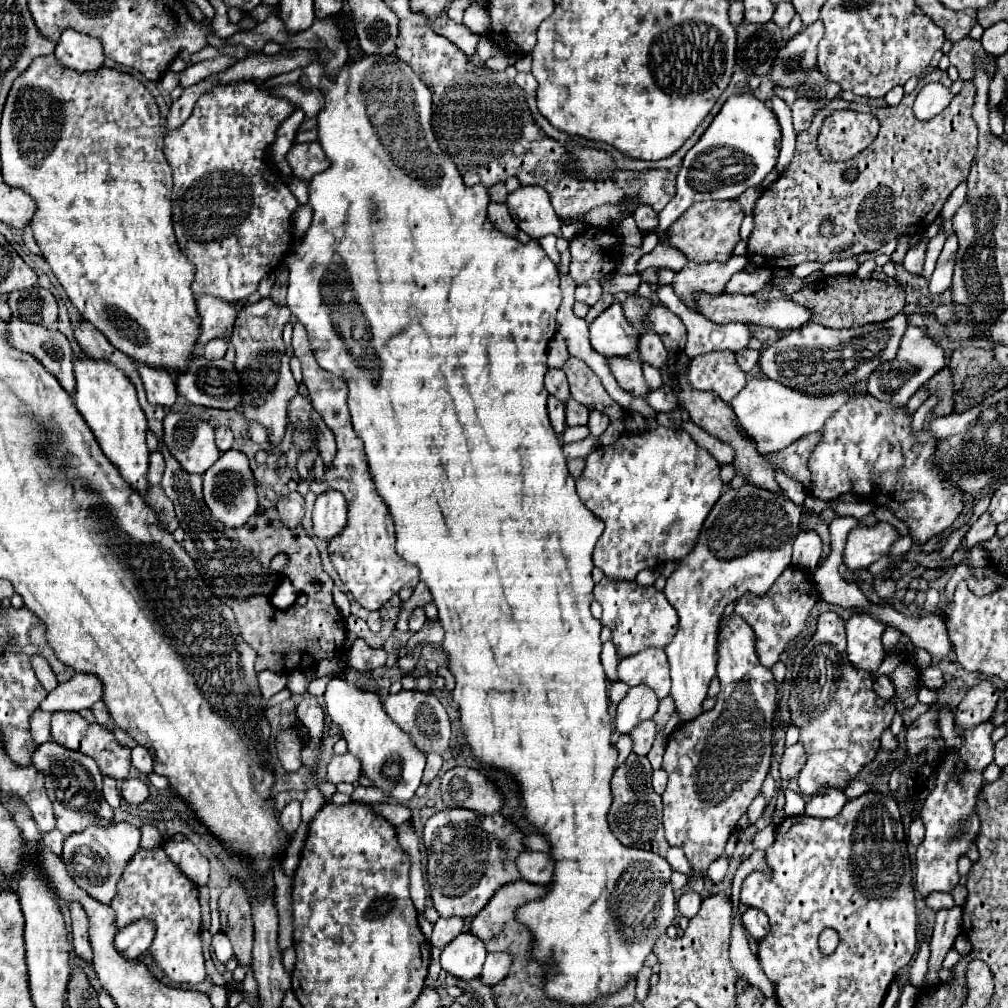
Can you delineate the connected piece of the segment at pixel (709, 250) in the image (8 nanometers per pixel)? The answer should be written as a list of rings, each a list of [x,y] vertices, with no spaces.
[[[735,200],[699,202],[699,204],[693,204],[689,210],[685,210],[679,216],[679,220],[671,224],[671,228],[667,230],[667,238],[663,242],[681,250],[687,256],[687,260],[697,264],[711,262],[711,260],[725,262],[733,254],[735,244],[739,242],[739,226],[743,216],[745,214]]]

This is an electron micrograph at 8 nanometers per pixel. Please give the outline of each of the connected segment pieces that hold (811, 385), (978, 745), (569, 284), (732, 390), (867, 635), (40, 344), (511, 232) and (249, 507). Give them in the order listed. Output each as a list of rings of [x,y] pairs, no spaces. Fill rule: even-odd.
[[[897,314],[887,322],[867,324],[849,330],[835,330],[821,324],[803,326],[789,336],[779,338],[761,352],[761,370],[767,378],[805,394],[825,394],[841,390],[847,384],[863,382],[883,362],[891,362],[899,350],[907,316]]]
[[[985,722],[979,724],[975,730],[963,734],[963,744],[959,754],[949,752],[945,762],[937,768],[937,782],[929,798],[925,800],[923,808],[919,810],[919,818],[925,824],[925,838],[917,848],[917,890],[923,898],[931,892],[951,892],[953,886],[959,882],[957,872],[957,858],[967,852],[969,842],[975,840],[979,832],[979,818],[975,816],[975,798],[983,788],[981,772],[983,768],[993,762],[993,742],[991,742],[993,724]],[[943,766],[943,768],[941,768]],[[953,766],[953,774],[945,770]]]
[[[559,272],[559,278],[561,278],[561,292],[563,292],[563,302],[561,302],[561,306],[559,306],[559,312],[557,312],[557,326],[559,326],[559,334],[565,338],[565,342],[567,342],[567,350],[569,350],[569,354],[571,356],[579,356],[583,362],[587,362],[591,368],[593,368],[593,372],[601,378],[601,382],[603,382],[603,386],[605,386],[605,390],[621,404],[621,406],[625,406],[625,408],[629,408],[629,410],[635,410],[635,412],[639,412],[641,416],[645,416],[645,418],[651,418],[651,416],[657,416],[657,412],[647,404],[647,402],[643,402],[641,398],[637,398],[637,396],[631,396],[631,394],[627,394],[617,382],[615,382],[615,378],[613,378],[613,374],[611,374],[611,370],[607,368],[607,362],[605,362],[605,358],[603,356],[599,356],[595,350],[591,350],[591,342],[589,342],[589,324],[583,320],[583,318],[577,318],[575,314],[573,314],[573,302],[575,302],[575,298],[573,298],[573,292],[575,292],[575,282],[567,276],[567,274],[563,274],[563,272]]]
[[[709,352],[689,360],[687,368],[683,370],[687,382],[695,390],[713,392],[723,402],[735,398],[741,388],[747,384],[745,372],[739,368],[735,360],[735,352]]]
[[[851,612],[851,616],[845,620],[845,628],[849,660],[859,666],[859,670],[875,674],[887,654],[881,646],[881,634],[885,630],[885,624],[869,618],[863,612]]]
[[[11,316],[7,320],[7,342],[17,350],[35,356],[61,386],[73,394],[73,352],[69,340],[59,330],[49,330]]]
[[[491,202],[491,204],[489,204],[489,218],[491,218],[493,226],[495,226],[499,232],[503,232],[503,234],[507,234],[507,236],[511,236],[511,238],[515,238],[515,234],[519,232],[519,228],[515,226],[515,220],[511,220],[511,214],[509,214],[509,210],[507,210],[505,204],[495,204],[495,202]]]
[[[227,450],[221,454],[221,458],[203,474],[203,498],[213,518],[223,522],[225,526],[241,526],[251,516],[255,516],[255,512],[259,512],[257,482],[245,452]]]

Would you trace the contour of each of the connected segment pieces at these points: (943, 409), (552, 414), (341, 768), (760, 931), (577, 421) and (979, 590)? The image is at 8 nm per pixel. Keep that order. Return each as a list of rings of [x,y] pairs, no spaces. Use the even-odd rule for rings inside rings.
[[[947,368],[939,370],[929,382],[929,396],[937,396],[937,404],[931,410],[933,418],[947,416],[953,410],[953,384],[951,384],[951,372]]]
[[[549,396],[549,402],[547,402],[547,410],[549,410],[549,420],[551,420],[551,426],[557,434],[561,434],[565,430],[565,404],[555,400],[555,396]]]
[[[343,754],[343,756],[333,756],[333,760],[327,766],[327,782],[331,784],[341,784],[349,782],[353,784],[361,774],[361,762],[353,754]]]
[[[747,908],[741,916],[741,922],[743,922],[747,934],[751,934],[755,940],[763,938],[769,932],[769,920],[767,920],[767,914],[763,910]]]
[[[573,398],[567,402],[567,426],[583,426],[587,424],[587,416],[589,416],[587,406],[579,404]]]
[[[969,578],[967,580],[967,586],[969,586],[969,590],[975,594],[975,596],[989,596],[989,594],[993,594],[993,592],[997,592],[999,590],[999,586],[995,586],[991,580],[975,580],[975,578]]]

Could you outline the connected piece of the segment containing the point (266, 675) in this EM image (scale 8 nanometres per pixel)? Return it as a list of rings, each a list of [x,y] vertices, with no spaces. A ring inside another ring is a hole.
[[[269,670],[257,674],[259,680],[259,688],[261,688],[261,696],[263,700],[269,700],[273,694],[277,694],[279,690],[285,688],[285,675],[275,674]]]

